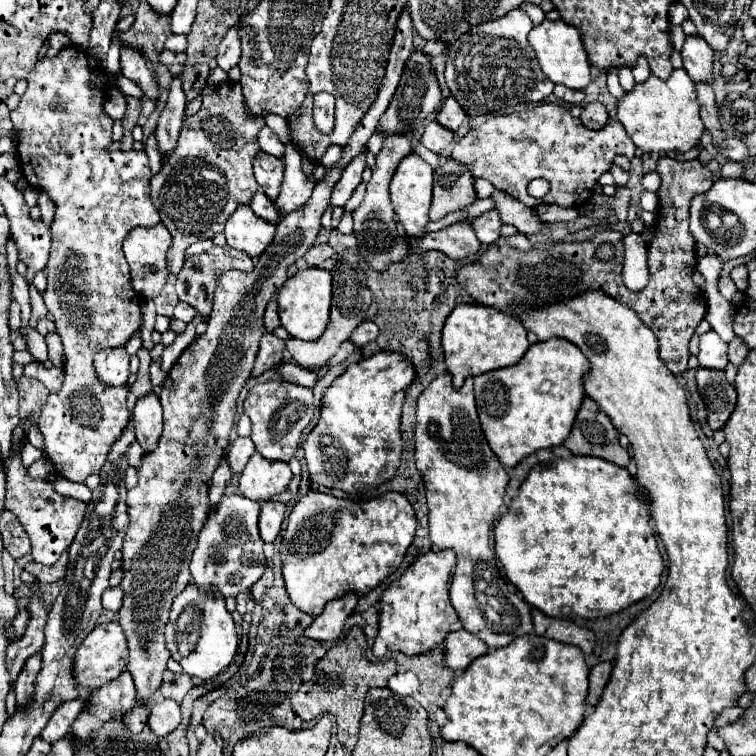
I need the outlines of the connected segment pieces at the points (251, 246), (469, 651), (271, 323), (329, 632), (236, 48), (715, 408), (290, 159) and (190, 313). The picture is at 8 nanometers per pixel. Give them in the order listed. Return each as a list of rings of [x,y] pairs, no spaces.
[[[240,206],[224,228],[228,246],[244,250],[252,258],[260,256],[272,242],[276,226],[258,218],[248,206]]]
[[[464,628],[458,632],[450,632],[444,644],[446,644],[446,664],[452,670],[464,670],[472,660],[488,652],[488,646],[478,636],[472,636]]]
[[[270,300],[266,306],[266,314],[264,314],[264,328],[266,328],[266,332],[274,332],[278,326],[280,326],[278,304],[276,304],[276,300]]]
[[[348,594],[344,598],[328,602],[324,612],[320,616],[316,616],[314,622],[304,630],[304,636],[310,640],[316,640],[316,642],[336,640],[342,632],[346,618],[352,614],[356,604],[358,604],[356,594]]]
[[[232,26],[230,32],[224,36],[224,40],[220,42],[218,48],[218,66],[224,72],[230,72],[230,68],[234,68],[238,64],[240,58],[240,40],[238,40],[238,26]]]
[[[698,368],[696,384],[708,412],[708,426],[712,430],[724,428],[736,404],[736,390],[730,382],[726,382],[724,370]]]
[[[292,144],[286,146],[286,154],[284,154],[282,160],[286,164],[284,184],[282,184],[280,196],[278,196],[278,200],[274,204],[280,210],[280,214],[286,216],[286,214],[294,212],[296,208],[300,208],[310,198],[316,180],[314,180],[314,176],[304,178],[302,166],[300,166],[302,154]]]
[[[178,302],[178,306],[174,308],[174,318],[176,320],[182,320],[182,322],[190,324],[194,320],[194,316],[196,316],[196,312],[192,310],[192,306],[188,306],[184,302]]]

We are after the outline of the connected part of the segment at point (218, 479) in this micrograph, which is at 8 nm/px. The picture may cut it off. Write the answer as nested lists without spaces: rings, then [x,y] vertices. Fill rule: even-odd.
[[[224,460],[216,468],[216,472],[212,476],[212,482],[210,482],[210,510],[216,508],[216,504],[220,502],[220,496],[224,496],[224,490],[230,484],[230,480],[232,480],[232,472],[230,472],[226,460]]]

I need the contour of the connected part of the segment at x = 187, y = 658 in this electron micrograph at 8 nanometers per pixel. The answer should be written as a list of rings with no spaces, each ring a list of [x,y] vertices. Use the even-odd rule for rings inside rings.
[[[192,582],[176,600],[172,602],[172,612],[168,616],[166,646],[172,658],[182,666],[188,676],[198,676],[202,680],[212,680],[218,676],[234,658],[238,648],[238,636],[234,628],[232,614],[226,610],[224,598],[204,596]]]

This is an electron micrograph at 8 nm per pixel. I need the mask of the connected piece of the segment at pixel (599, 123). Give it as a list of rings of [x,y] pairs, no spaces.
[[[590,102],[590,104],[584,104],[582,106],[582,114],[580,114],[580,120],[586,128],[590,130],[600,130],[606,126],[608,122],[608,112],[606,108],[600,104],[600,102]]]

